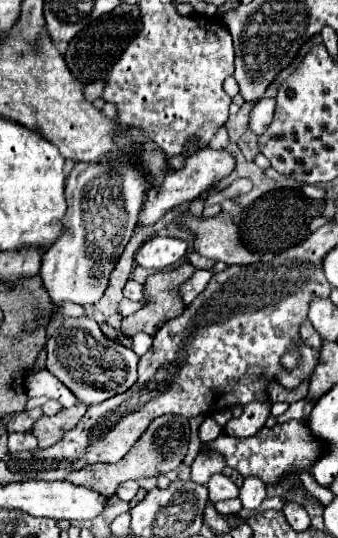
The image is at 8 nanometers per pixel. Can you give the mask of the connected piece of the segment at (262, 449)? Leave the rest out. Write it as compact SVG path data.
M296 420L276 424L274 428L262 428L258 434L250 438L234 438L220 434L214 442L206 446L220 450L226 458L226 464L238 470L242 476L258 476L266 484L278 482L282 480L282 476L288 476L290 472L308 470L320 458L320 440L316 440L308 432L306 422L296 422Z

